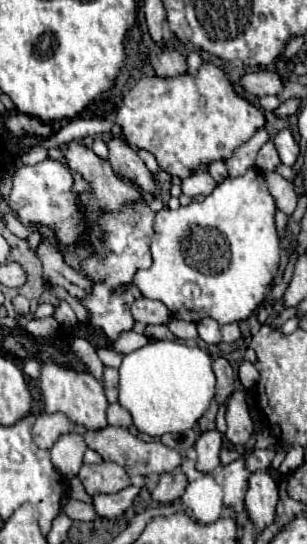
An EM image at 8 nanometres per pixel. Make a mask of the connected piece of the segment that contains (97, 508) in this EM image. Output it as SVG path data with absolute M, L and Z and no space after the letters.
M130 486L128 490L120 490L118 494L94 494L92 506L98 518L102 520L118 520L132 506L132 500L138 496L138 488Z

